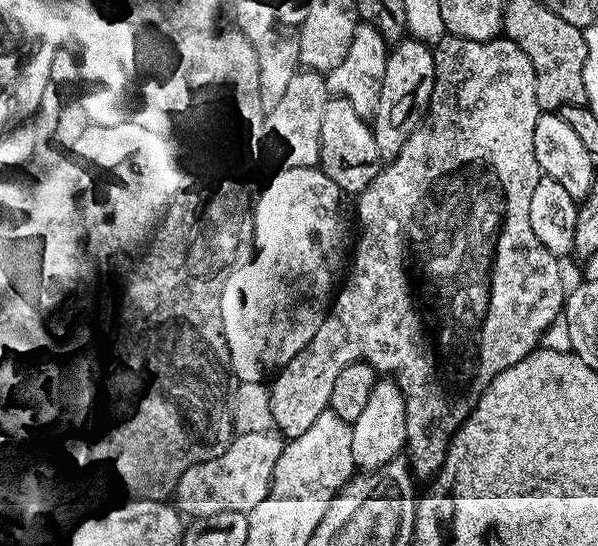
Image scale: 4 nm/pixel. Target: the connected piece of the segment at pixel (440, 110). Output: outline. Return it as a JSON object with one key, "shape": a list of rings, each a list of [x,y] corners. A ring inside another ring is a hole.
{"shape":[[[447,35],[434,44],[435,53],[435,84],[431,105],[423,122],[420,123],[401,145],[401,149],[380,170],[377,177],[364,191],[359,192],[359,223],[363,232],[355,243],[355,260],[351,263],[351,280],[338,288],[329,313],[324,315],[323,324],[317,329],[313,341],[297,357],[293,357],[270,380],[271,412],[273,427],[284,440],[290,441],[311,434],[311,426],[323,411],[331,406],[333,384],[337,377],[349,365],[367,363],[376,373],[390,377],[401,389],[405,397],[405,429],[407,430],[406,454],[409,456],[409,466],[416,480],[430,481],[441,469],[447,456],[447,447],[457,429],[470,417],[477,401],[485,393],[485,389],[509,365],[517,365],[517,361],[525,358],[530,351],[540,346],[539,335],[543,335],[555,323],[555,318],[562,316],[565,311],[565,290],[563,291],[563,275],[559,272],[560,260],[537,241],[533,233],[533,225],[529,225],[529,201],[533,201],[533,189],[537,189],[541,178],[537,156],[534,153],[533,133],[540,114],[537,105],[537,85],[533,73],[533,61],[525,57],[525,53],[512,39],[496,37],[489,41],[469,41],[456,35]]]}

